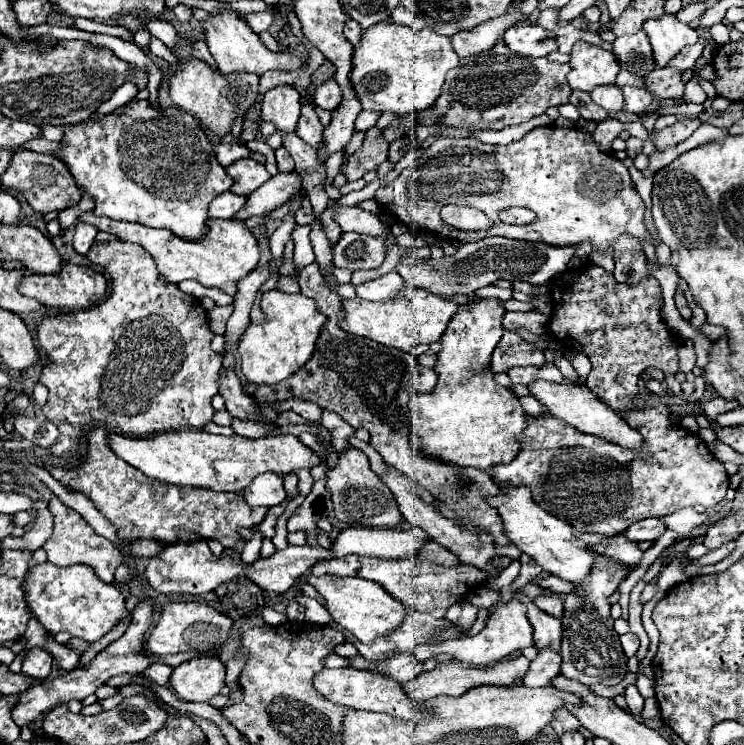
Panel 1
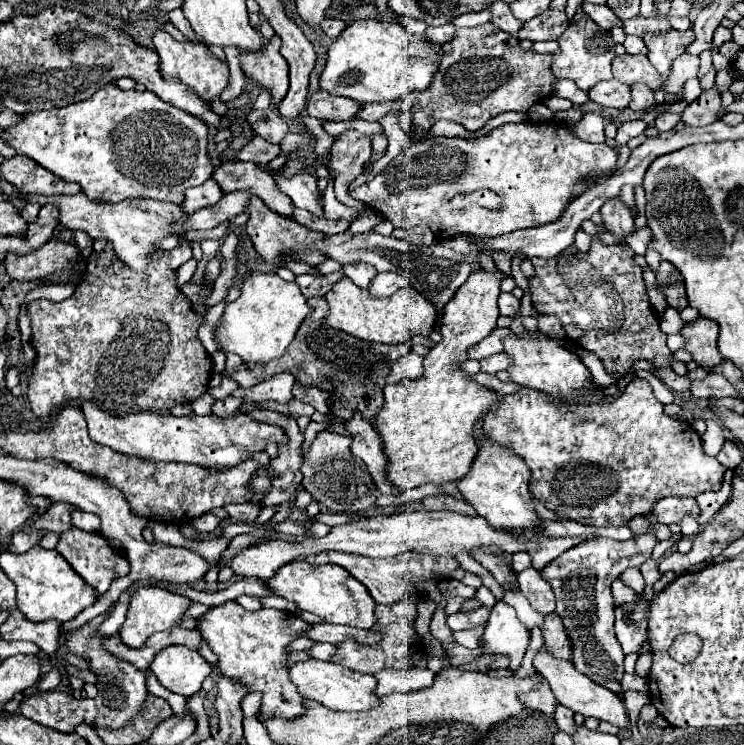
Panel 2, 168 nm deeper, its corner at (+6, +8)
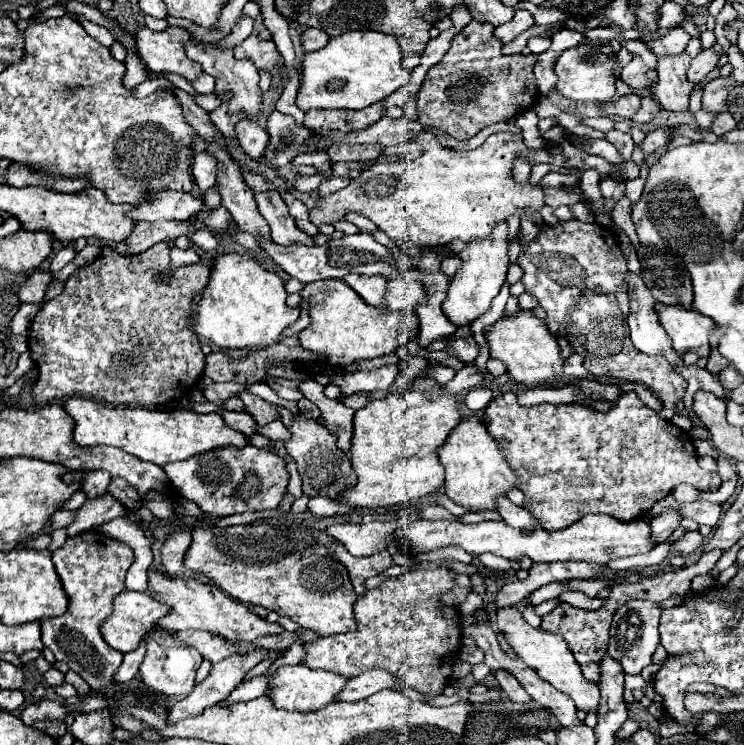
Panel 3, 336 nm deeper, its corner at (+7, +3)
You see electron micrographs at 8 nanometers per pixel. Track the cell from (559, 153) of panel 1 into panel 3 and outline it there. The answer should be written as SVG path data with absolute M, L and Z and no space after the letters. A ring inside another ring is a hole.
M434 132L420 134L416 144L424 148L420 158L372 166L362 170L346 188L318 198L310 210L310 222L316 226L334 224L348 212L358 212L400 244L412 242L414 246L436 248L452 240L468 242L472 238L486 238L494 224L506 220L510 214L522 216L526 208L538 212L544 206L540 186L530 186L530 182L514 184L512 160L516 154L524 154L532 166L540 162L562 166L562 156L552 154L548 148L528 150L522 136L514 132L496 132L480 148L470 152L444 148Z

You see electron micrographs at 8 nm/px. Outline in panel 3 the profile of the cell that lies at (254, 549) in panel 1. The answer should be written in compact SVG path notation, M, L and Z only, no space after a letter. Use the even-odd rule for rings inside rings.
M246 444L244 448L216 448L212 452L204 452L202 456L192 456L184 462L166 464L164 472L168 480L172 480L172 488L176 492L200 506L202 512L214 514L214 516L230 516L230 514L242 514L242 512L258 512L258 510L272 510L280 504L282 496L286 494L288 486L288 470L284 468L284 460L276 454L270 454L268 448L256 448L252 444ZM246 472L254 472L254 476L260 480L260 488L256 496L248 496L248 500L240 500L236 496L236 488L244 482Z

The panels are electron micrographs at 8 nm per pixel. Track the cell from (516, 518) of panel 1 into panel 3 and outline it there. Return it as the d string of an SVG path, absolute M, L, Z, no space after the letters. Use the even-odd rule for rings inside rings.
M476 416L460 420L460 424L444 440L442 448L438 448L438 458L446 470L446 496L456 504L474 508L476 512L494 510L494 500L506 496L506 492L516 486L516 474L510 470L504 456L500 454L498 442L488 434L484 422Z

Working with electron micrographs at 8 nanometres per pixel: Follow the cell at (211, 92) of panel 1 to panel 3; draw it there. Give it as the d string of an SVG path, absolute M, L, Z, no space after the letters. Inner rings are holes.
M168 26L164 32L154 32L150 28L140 28L134 34L136 50L152 72L176 72L186 80L194 80L202 74L200 64L192 62L184 52L184 42L190 34L184 28Z

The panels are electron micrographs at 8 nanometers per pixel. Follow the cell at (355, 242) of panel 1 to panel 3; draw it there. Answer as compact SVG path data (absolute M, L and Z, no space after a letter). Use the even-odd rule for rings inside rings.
M348 274L344 276L344 282L362 296L362 300L368 306L374 308L386 308L386 278L384 276L364 276L364 274Z

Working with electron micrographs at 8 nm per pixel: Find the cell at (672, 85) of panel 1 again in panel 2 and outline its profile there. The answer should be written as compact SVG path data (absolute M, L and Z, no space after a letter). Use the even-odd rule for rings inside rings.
M679 55L673 59L673 67L669 71L669 79L663 79L663 91L669 95L677 95L683 87L683 83L691 77L695 77L699 71L699 57L695 55Z

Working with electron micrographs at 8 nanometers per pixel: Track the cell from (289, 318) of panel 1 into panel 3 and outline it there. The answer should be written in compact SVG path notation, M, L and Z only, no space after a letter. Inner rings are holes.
M216 254L212 260L208 284L192 314L194 332L216 348L268 348L278 344L284 328L294 324L300 316L300 310L286 306L286 290L280 276L264 270L248 254Z

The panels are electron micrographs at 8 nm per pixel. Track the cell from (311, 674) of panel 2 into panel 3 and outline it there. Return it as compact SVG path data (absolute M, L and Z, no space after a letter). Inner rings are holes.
M280 666L270 678L268 678L268 690L266 696L272 700L272 704L280 710L298 710L298 712L314 712L322 706L334 702L336 694L344 688L344 678L326 672L326 670L312 670L308 666Z

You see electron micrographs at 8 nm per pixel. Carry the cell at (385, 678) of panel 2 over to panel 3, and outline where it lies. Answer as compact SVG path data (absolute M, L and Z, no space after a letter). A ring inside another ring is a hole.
M368 670L352 680L346 682L346 688L342 688L340 696L336 696L336 700L340 702L358 702L364 700L384 688L398 688L402 686L392 674L384 672L384 670Z

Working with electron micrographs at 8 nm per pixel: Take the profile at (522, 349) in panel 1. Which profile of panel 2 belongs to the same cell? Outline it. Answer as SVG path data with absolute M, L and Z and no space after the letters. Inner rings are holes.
M507 327L505 329L493 329L489 333L489 337L485 337L481 343L477 343L475 347L469 349L469 359L485 359L489 355L501 353L505 337L513 337L513 331Z

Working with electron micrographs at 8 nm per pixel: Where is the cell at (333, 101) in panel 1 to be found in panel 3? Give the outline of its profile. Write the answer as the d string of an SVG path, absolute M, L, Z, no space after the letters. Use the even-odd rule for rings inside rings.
M372 104L362 110L308 110L304 118L304 126L312 130L340 130L340 132L354 132L364 130L378 122L384 116L382 104Z

